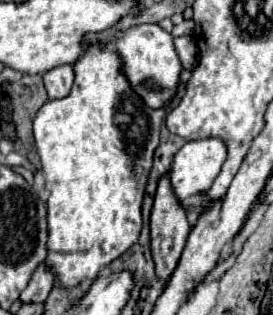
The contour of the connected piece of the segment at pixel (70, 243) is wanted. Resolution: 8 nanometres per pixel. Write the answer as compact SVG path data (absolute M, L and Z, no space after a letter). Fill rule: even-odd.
M103 45L89 47L73 65L75 83L69 97L47 101L33 121L35 147L45 175L45 187L49 191L45 267L55 275L61 289L73 289L83 281L95 281L99 271L113 259L121 257L141 233L141 205L153 153L159 145L159 127L165 109L149 109L129 87L119 67L121 59L115 51L105 49Z

